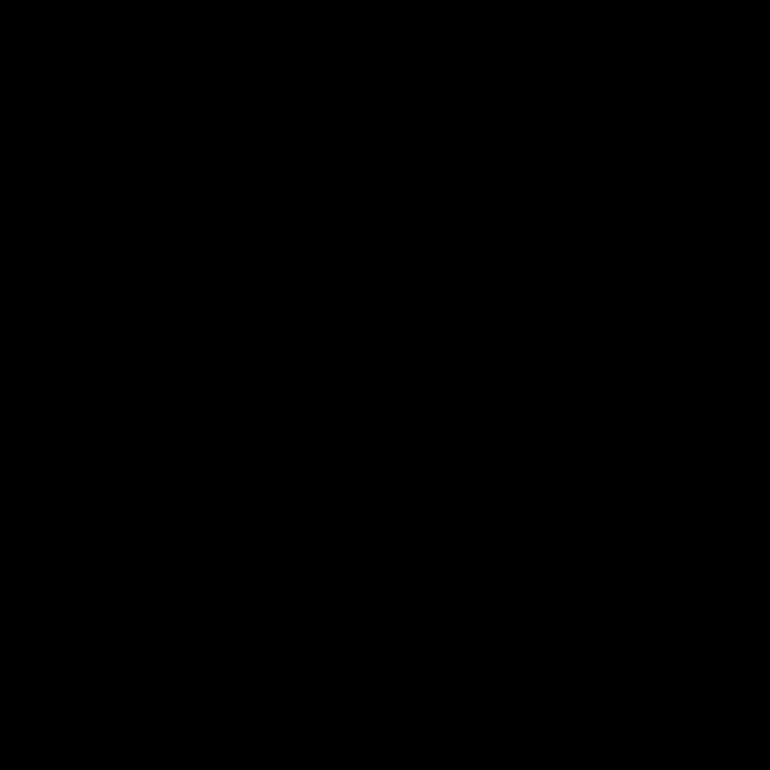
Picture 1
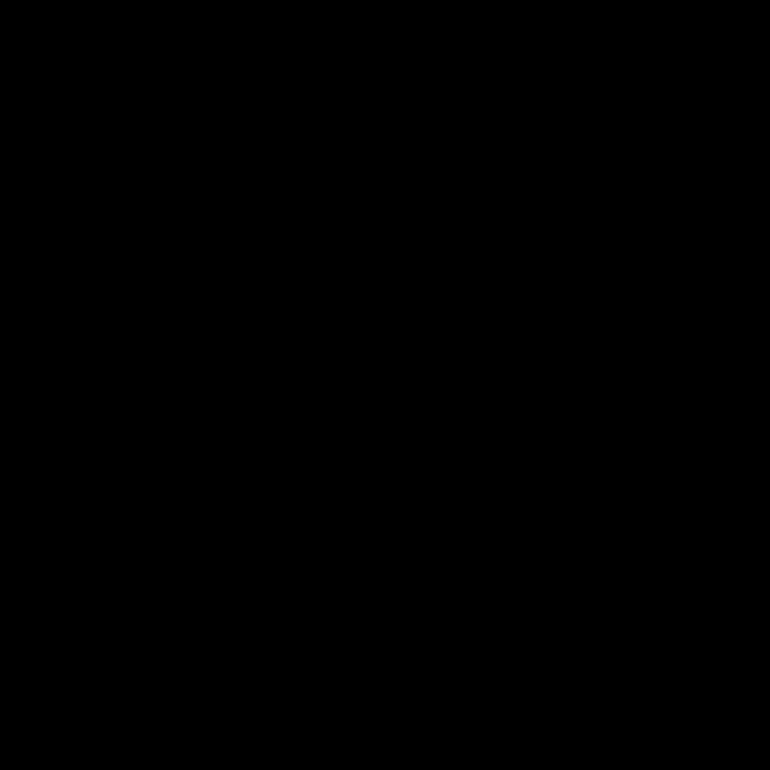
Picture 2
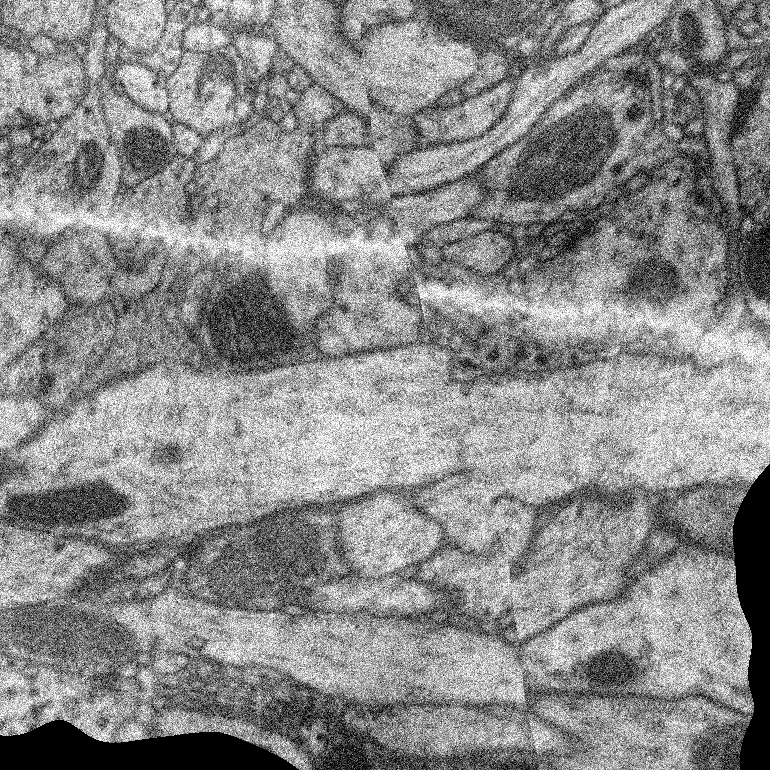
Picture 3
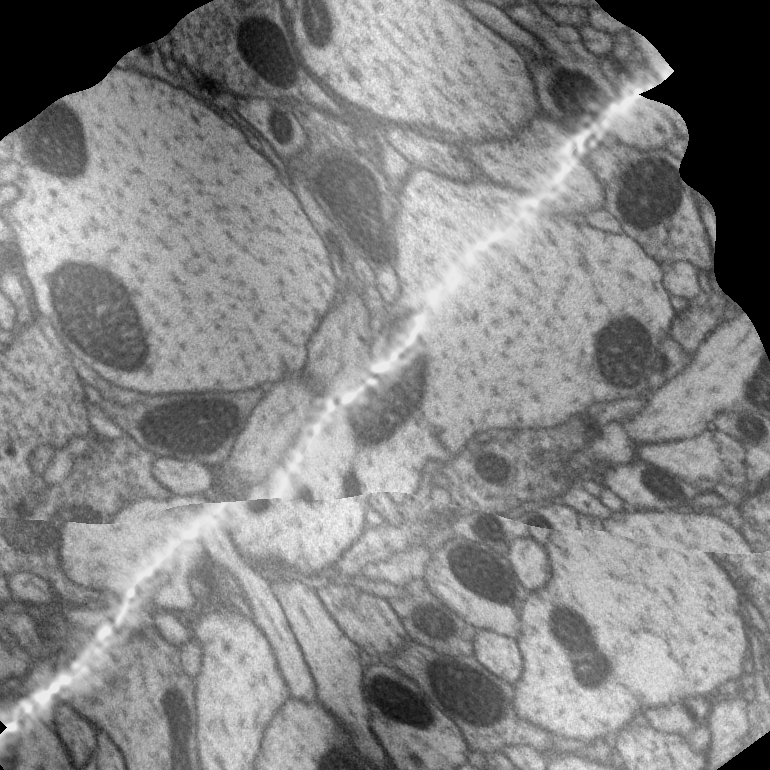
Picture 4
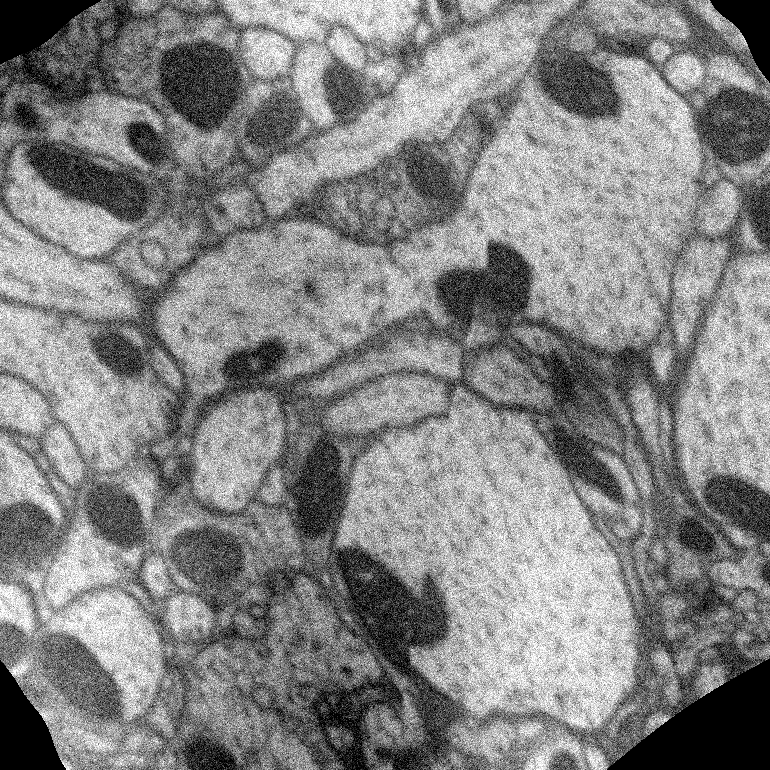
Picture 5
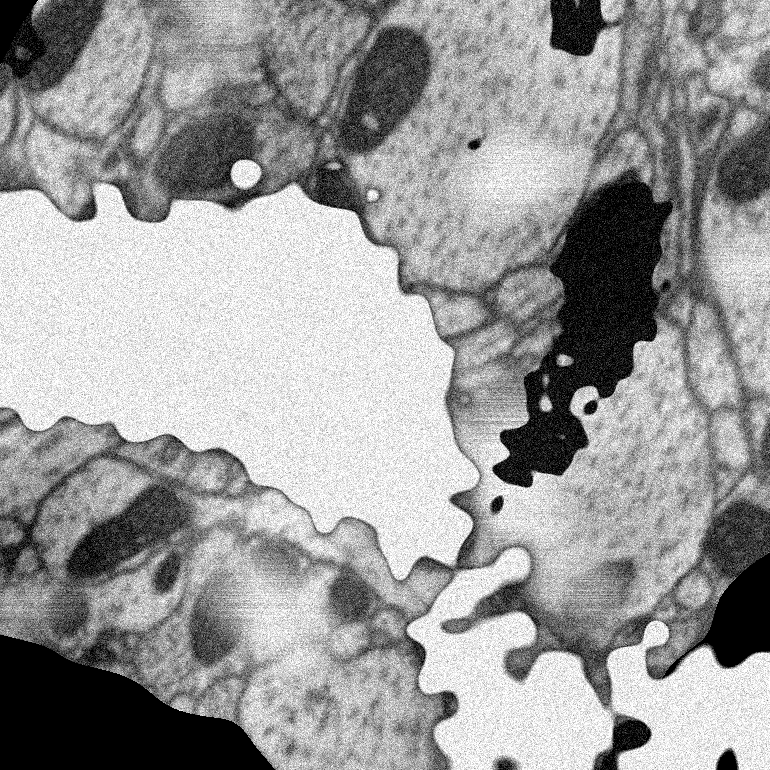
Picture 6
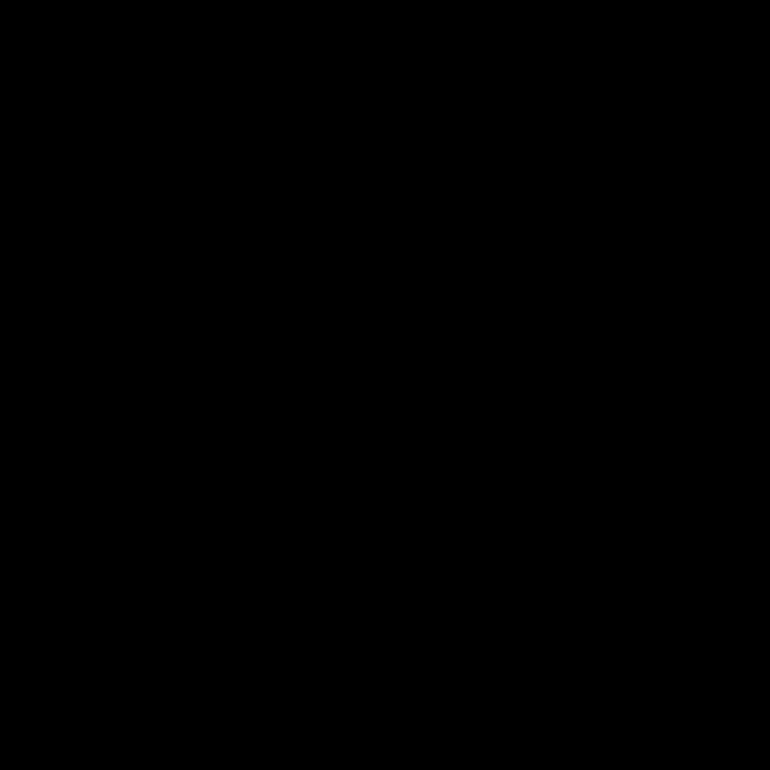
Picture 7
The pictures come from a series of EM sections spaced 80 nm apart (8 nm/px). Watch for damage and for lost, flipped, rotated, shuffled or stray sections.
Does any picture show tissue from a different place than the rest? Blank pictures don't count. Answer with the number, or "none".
3

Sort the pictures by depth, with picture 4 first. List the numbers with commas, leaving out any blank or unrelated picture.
4, 5, 6

